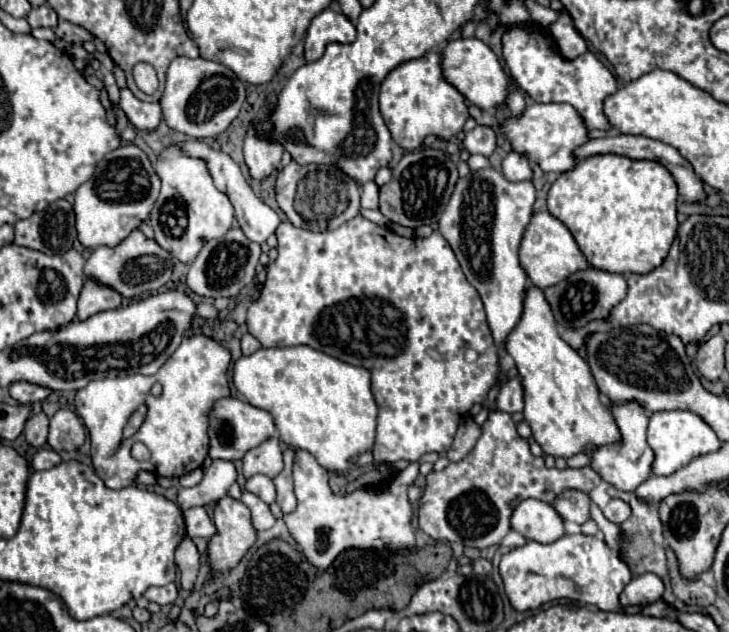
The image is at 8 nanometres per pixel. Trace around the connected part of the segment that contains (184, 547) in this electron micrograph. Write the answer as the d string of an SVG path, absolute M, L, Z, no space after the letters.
M185 536L183 542L177 546L175 564L181 570L181 588L193 588L199 572L199 550L189 536Z

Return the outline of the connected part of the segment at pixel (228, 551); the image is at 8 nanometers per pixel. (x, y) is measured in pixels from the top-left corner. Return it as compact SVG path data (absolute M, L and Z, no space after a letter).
M223 496L215 504L213 522L217 536L209 542L209 568L211 572L231 570L243 554L255 544L255 528L251 526L249 508L231 496Z

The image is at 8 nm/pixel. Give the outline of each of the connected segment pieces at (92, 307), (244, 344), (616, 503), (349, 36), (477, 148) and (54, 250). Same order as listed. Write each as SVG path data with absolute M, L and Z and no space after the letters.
M87 278L81 296L79 296L79 310L77 310L77 318L79 320L87 320L93 314L105 312L105 310L113 310L121 306L121 294L115 292L113 288L101 286L93 280Z
M245 334L245 336L241 338L241 350L243 350L243 354L245 354L245 356L249 356L249 354L257 352L259 348L261 348L261 344L259 344L259 340L257 340L255 336Z
M613 498L613 500L609 500L609 504L603 508L603 514L605 514L605 518L607 518L609 522L621 524L621 522L625 522L625 520L631 516L631 506L629 506L627 502L619 500L619 498Z
M327 8L321 14L317 14L307 28L305 58L307 62L315 62L317 58L321 58L327 44L331 42L351 44L353 40L355 40L355 26L349 22L349 18Z
M475 126L471 132L465 134L463 146L471 154L481 154L489 158L497 148L497 134L489 126Z
M57 200L53 202L53 206L35 212L31 218L19 220L15 224L15 244L31 250L41 250L45 254L65 254L67 250L73 248L73 242L75 242L75 212L67 200Z

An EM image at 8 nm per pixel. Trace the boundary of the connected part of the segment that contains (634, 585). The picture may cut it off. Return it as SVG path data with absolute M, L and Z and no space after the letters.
M643 574L633 578L621 592L623 606L647 606L663 596L663 582L655 574Z

